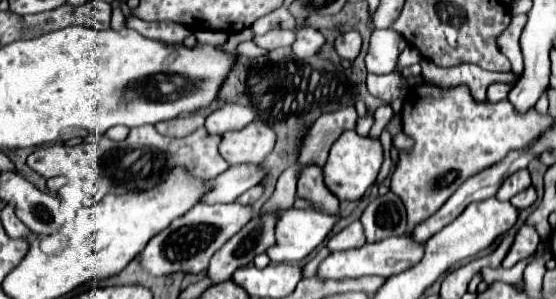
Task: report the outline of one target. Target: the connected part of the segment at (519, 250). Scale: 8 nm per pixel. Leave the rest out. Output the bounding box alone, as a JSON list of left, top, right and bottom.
[503,224,539,268]

